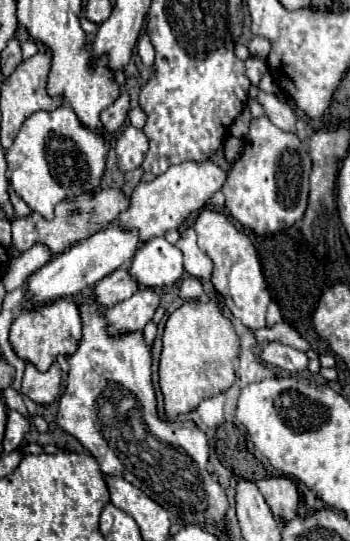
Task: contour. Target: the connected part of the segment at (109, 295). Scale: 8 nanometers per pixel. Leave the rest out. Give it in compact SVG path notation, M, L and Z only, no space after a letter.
M116 269L96 285L96 297L98 297L98 303L102 303L104 307L112 307L128 299L136 289L138 285L136 281L132 281L132 275L128 273L128 269Z

